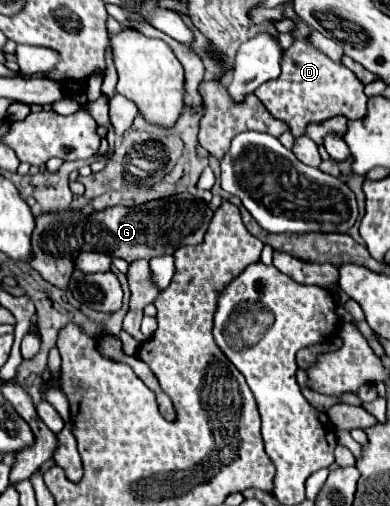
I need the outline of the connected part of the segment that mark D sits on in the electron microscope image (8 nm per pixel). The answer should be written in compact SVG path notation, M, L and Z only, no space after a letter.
M295 40L291 48L287 48L287 56L283 58L281 76L261 84L255 94L265 104L265 108L279 120L291 126L291 134L299 138L305 132L309 122L321 122L331 116L343 114L347 118L359 118L367 112L367 96L363 92L363 82L343 64L329 60L311 44L303 44L303 40Z

